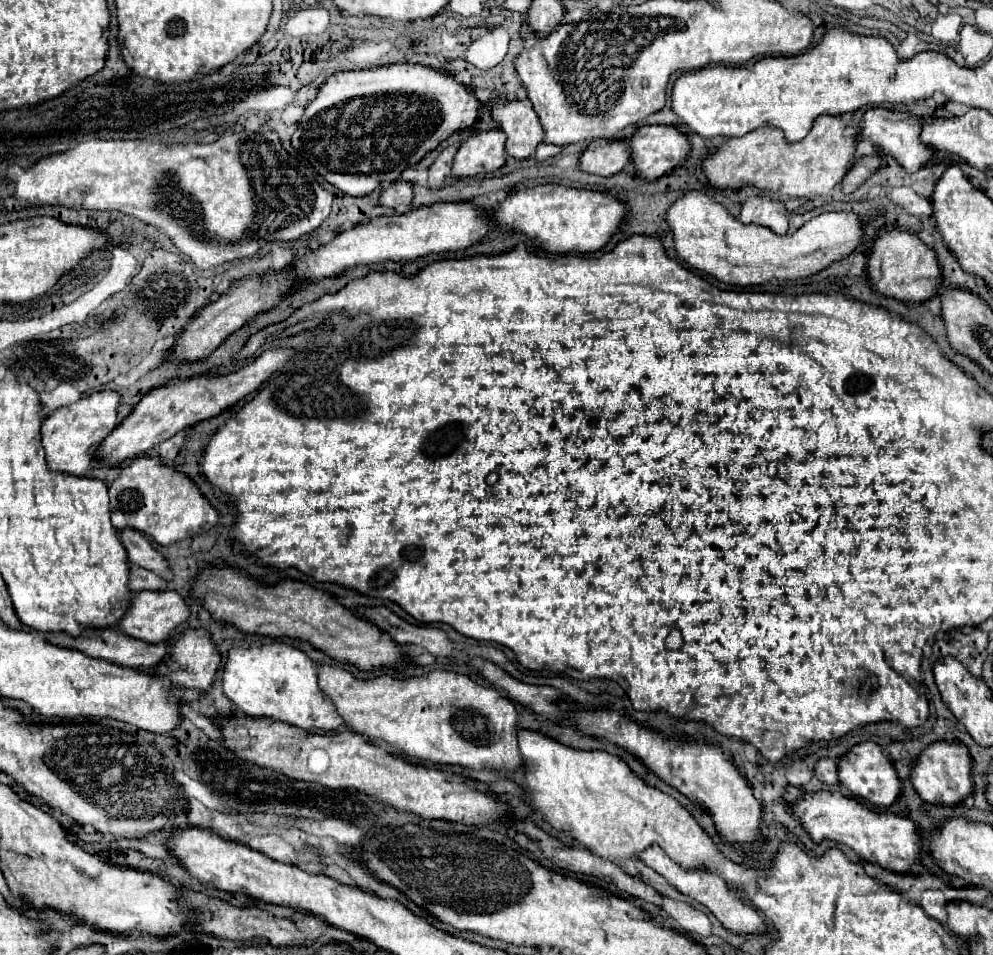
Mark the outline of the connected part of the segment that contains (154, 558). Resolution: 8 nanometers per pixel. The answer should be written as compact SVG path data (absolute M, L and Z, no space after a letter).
M124 530L124 532L120 532L120 540L126 546L128 560L132 564L142 566L146 570L152 570L164 580L172 580L174 578L174 574L172 574L168 562L164 560L164 556L158 550L152 548L150 540L144 534L140 534L136 530Z

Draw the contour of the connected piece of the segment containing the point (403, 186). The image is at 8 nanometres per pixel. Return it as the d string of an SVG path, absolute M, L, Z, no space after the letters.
M394 182L382 192L380 204L386 208L402 210L412 204L412 198L414 198L414 190L412 190L410 182Z

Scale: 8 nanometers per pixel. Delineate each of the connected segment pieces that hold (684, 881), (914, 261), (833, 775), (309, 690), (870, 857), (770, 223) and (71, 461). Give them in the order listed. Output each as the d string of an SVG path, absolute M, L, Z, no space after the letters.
M650 846L646 848L644 852L640 852L638 856L648 868L652 868L654 872L658 872L662 878L666 878L680 894L686 894L690 896L692 900L700 902L702 906L706 906L716 918L718 922L730 930L732 934L766 934L768 928L762 920L762 916L758 912L754 912L754 908L750 904L746 904L738 894L734 894L728 886L726 886L726 880L722 876L716 876L716 874L708 874L708 872L702 872L702 868L698 870L686 870L684 866L676 864L660 846Z
M880 230L880 236L874 242L874 250L868 258L868 276L872 288L884 296L892 296L904 302L924 302L938 294L942 284L942 268L938 264L936 252L928 248L918 234L906 230Z
M822 758L814 766L814 776L824 784L838 784L838 766L830 758Z
M286 642L230 650L224 666L224 694L252 718L272 718L304 730L338 730L344 726L336 706L322 694L316 662Z
M804 792L800 798L796 798L792 804L792 816L800 820L800 824L806 828L806 834L820 844L822 840L834 840L840 842L856 854L860 854L864 860L878 864L890 872L908 872L914 862L918 862L918 832L910 818L896 816L892 812L874 812L868 810L862 802L842 796L840 792Z
M754 196L744 202L738 220L742 220L742 224L762 224L778 234L786 234L788 232L786 212L788 210L782 200L768 196Z
M96 392L88 398L80 398L70 406L62 406L44 418L40 434L42 434L42 446L46 448L50 470L70 476L82 476L96 466L92 454L98 448L98 444L118 424L116 420L118 400L120 396L116 392Z

